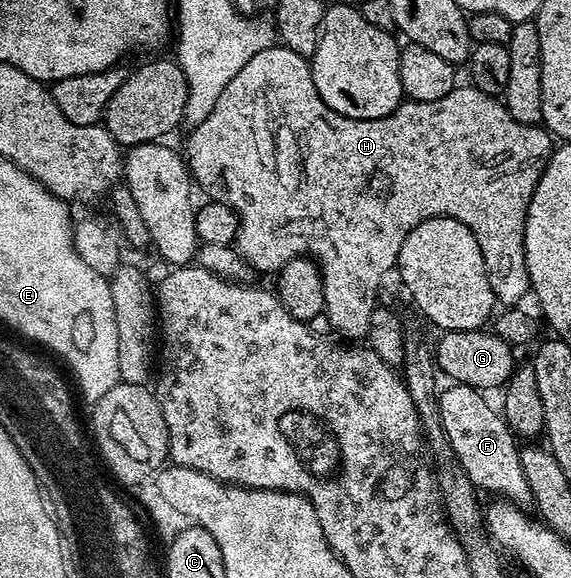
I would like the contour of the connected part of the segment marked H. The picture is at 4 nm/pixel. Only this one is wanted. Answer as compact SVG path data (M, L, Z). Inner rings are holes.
M272 45L261 49L261 53L256 53L255 56L247 62L241 73L237 73L237 77L233 77L233 81L229 81L229 85L225 85L225 89L221 93L221 97L217 101L217 105L213 107L213 113L209 113L209 117L205 117L205 121L194 124L190 128L191 136L187 139L187 151L185 150L185 162L188 171L191 172L192 180L204 191L204 196L210 197L216 203L224 203L234 209L239 214L239 231L235 234L234 246L237 248L240 255L243 256L243 260L247 263L248 267L259 271L271 271L271 273L278 273L285 264L294 259L301 259L304 257L310 257L319 264L319 272L323 275L323 288L325 289L325 312L328 317L328 321L331 323L331 331L336 335L344 335L347 339L359 339L362 340L364 336L368 334L370 329L370 321L373 317L373 313L377 308L377 301L375 301L375 294L379 291L379 286L383 283L383 278L387 274L396 270L399 262L399 250L401 245L405 241L405 237L413 230L417 225L421 225L421 221L426 219L432 219L438 215L451 215L455 219L461 221L461 225L465 225L473 233L473 237L477 237L477 245L481 245L481 257L485 257L485 273L489 277L489 285L493 289L495 294L496 304L499 305L519 305L523 299L523 294L528 294L531 282L529 281L529 273L527 272L527 266L525 265L525 252L523 251L523 230L525 229L525 221L527 220L527 210L529 209L529 203L533 197L533 193L537 189L537 181L541 177L543 171L547 167L547 160L551 157L553 150L553 139L550 134L542 126L534 123L522 123L517 121L509 113L507 104L503 102L502 98L486 95L484 91L479 91L476 87L470 85L457 85L449 93L445 93L445 97L441 97L441 101L417 101L412 103L410 101L404 101L400 103L397 109L393 109L393 113L389 113L385 117L377 117L376 119L354 119L353 117L345 117L341 113L337 113L333 109L329 109L329 105L325 105L325 101L321 101L321 97L317 93L317 85L313 85L313 73L311 72L311 64L306 58L297 53L293 53L293 49L284 47L282 45Z

